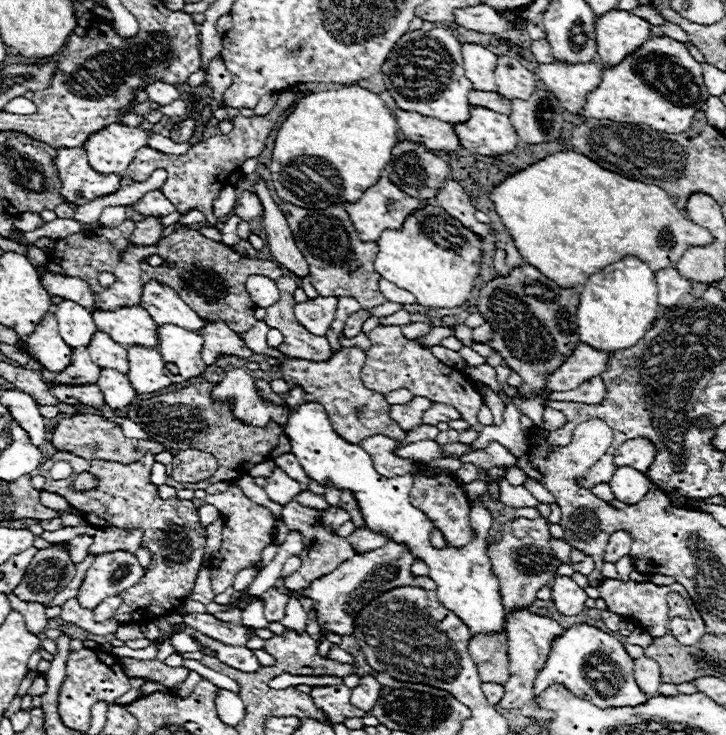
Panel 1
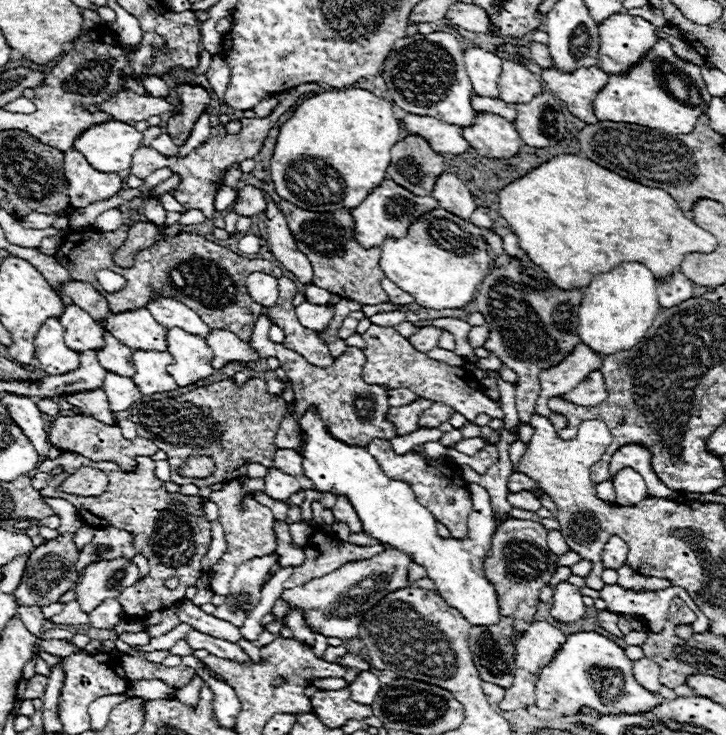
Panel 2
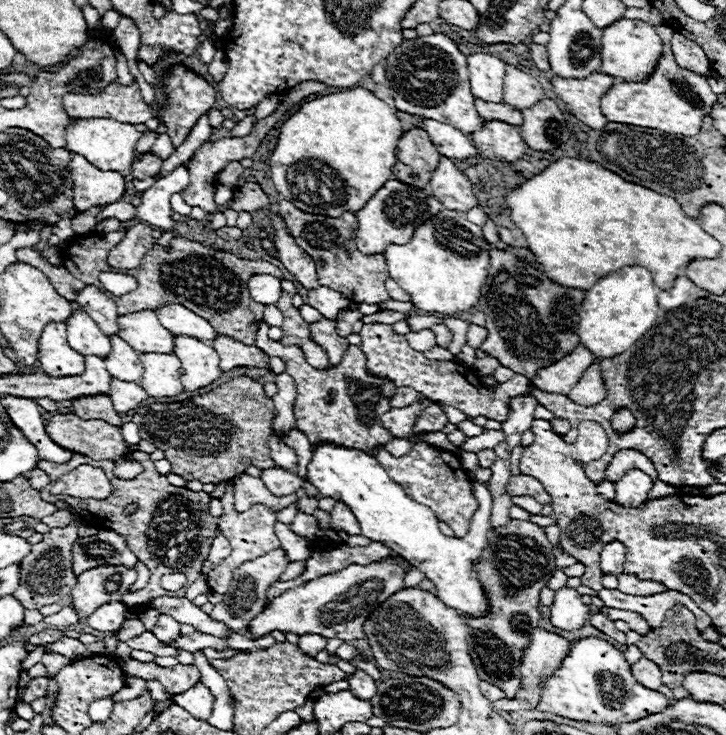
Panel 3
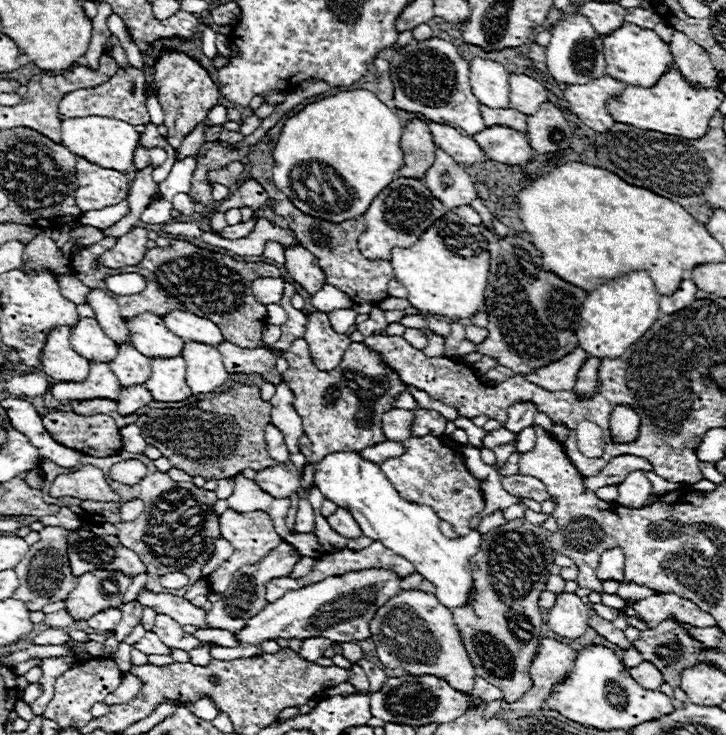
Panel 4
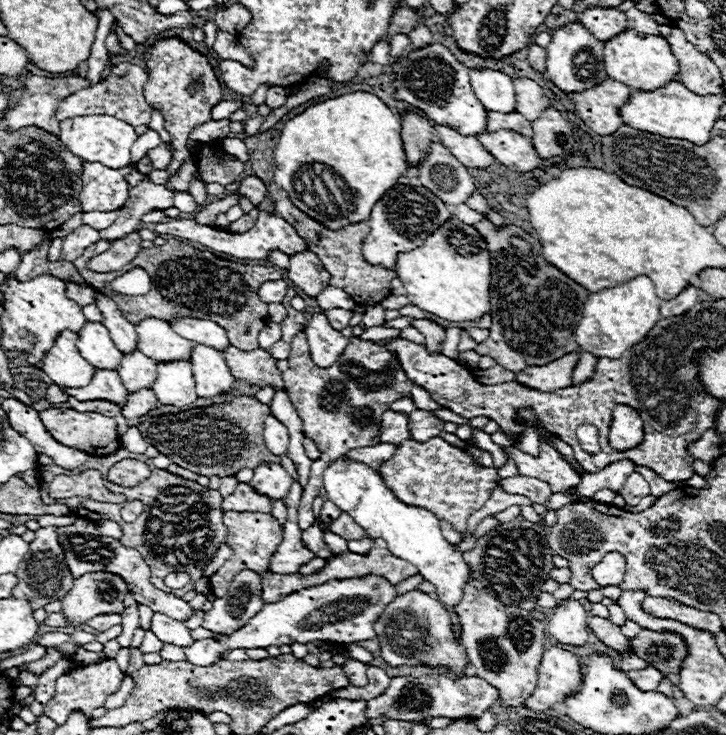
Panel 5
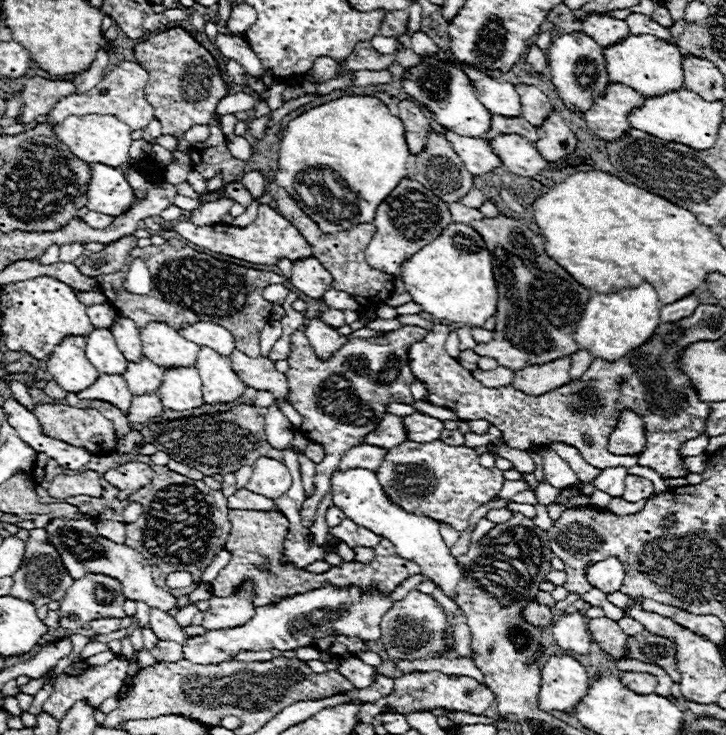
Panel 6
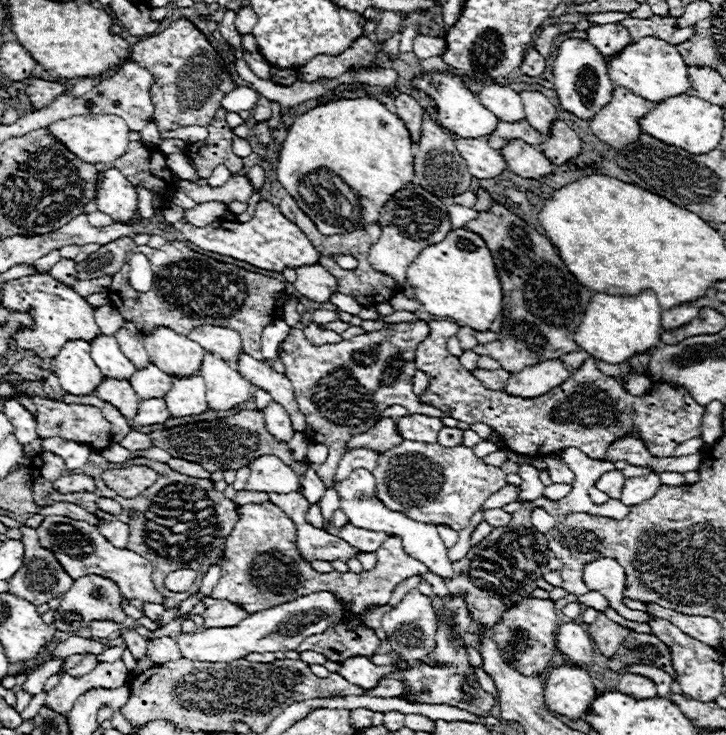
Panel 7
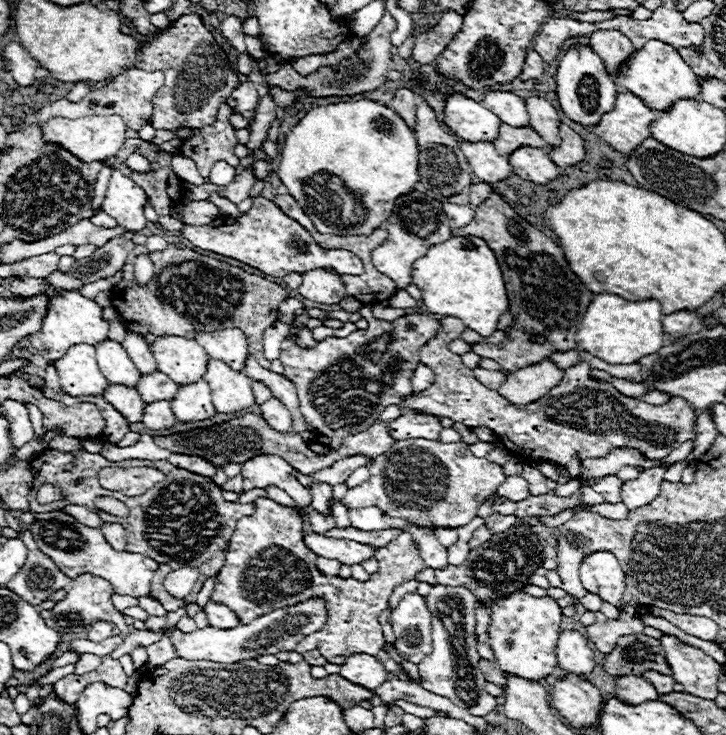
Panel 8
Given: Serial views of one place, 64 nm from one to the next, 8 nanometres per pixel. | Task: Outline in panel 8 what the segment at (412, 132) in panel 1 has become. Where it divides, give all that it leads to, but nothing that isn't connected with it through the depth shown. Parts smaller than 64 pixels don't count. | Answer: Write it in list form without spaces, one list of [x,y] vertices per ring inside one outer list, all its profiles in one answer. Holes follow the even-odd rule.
[[[460,142],[460,150],[482,182],[500,182],[512,174],[508,158],[500,156],[490,142]]]

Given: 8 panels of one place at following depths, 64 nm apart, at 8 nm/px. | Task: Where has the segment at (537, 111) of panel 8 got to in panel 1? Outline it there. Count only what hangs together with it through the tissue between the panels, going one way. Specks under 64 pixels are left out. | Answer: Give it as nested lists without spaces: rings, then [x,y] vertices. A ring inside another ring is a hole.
[[[500,56],[494,68],[494,78],[498,84],[498,94],[506,98],[528,98],[538,86],[536,76],[526,70],[516,58]]]

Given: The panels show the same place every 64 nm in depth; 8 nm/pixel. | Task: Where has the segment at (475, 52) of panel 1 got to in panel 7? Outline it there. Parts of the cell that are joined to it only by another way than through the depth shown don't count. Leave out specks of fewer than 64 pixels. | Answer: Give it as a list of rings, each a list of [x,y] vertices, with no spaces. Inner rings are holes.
[[[484,84],[476,96],[482,106],[486,106],[492,114],[496,114],[504,122],[518,122],[524,120],[524,108],[518,92],[510,86],[500,84]]]

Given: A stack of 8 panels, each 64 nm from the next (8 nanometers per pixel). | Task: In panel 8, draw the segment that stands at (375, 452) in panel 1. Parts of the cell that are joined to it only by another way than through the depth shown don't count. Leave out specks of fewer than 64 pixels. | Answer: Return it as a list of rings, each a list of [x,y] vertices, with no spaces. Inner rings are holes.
[[[438,440],[396,442],[392,450],[374,458],[370,480],[344,496],[346,506],[378,506],[386,514],[406,518],[418,526],[460,528],[468,524],[478,506],[506,480],[502,466],[476,458],[464,442],[442,444]]]

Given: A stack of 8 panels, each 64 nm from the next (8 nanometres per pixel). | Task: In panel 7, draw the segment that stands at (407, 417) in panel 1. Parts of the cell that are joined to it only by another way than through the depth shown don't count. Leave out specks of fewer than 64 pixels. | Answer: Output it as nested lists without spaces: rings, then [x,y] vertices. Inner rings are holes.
[[[382,418],[372,430],[366,434],[358,434],[358,438],[352,438],[348,442],[348,450],[352,448],[372,448],[374,452],[386,452],[392,450],[402,442],[402,436],[396,428],[394,418]]]

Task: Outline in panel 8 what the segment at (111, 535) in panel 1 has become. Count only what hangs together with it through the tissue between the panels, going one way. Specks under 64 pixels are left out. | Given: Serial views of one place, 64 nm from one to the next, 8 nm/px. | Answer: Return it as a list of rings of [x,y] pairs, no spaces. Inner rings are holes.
[[[42,512],[42,514],[36,514],[38,516],[38,522],[34,526],[30,526],[32,534],[34,534],[34,540],[38,544],[38,548],[54,558],[56,566],[66,572],[70,578],[78,578],[80,574],[94,574],[94,576],[100,576],[100,578],[106,578],[116,594],[122,594],[122,596],[134,596],[134,598],[142,598],[142,596],[150,596],[150,580],[152,580],[152,574],[156,572],[158,564],[152,560],[152,558],[146,558],[142,554],[134,554],[134,552],[118,552],[114,550],[106,538],[100,534],[98,528],[90,528],[78,520],[74,520],[72,516],[68,514],[62,514],[62,512]]]

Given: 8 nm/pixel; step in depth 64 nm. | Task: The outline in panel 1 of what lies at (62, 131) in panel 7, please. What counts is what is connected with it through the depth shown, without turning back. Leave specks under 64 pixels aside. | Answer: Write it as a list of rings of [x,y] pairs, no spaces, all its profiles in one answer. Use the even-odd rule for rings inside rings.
[[[112,124],[102,128],[98,134],[92,134],[84,148],[94,170],[100,174],[122,176],[136,152],[144,146],[148,146],[148,134],[144,130]]]

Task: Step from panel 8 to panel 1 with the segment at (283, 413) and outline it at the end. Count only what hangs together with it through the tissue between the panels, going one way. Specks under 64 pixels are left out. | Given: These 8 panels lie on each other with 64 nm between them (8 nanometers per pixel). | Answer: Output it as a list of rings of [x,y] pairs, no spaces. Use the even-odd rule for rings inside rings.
[[[282,454],[282,456],[278,456],[274,462],[276,462],[276,466],[278,466],[280,470],[286,470],[286,474],[290,474],[290,478],[294,478],[296,482],[300,482],[302,486],[306,486],[306,484],[310,482],[308,474],[302,470],[302,466],[300,466],[298,460],[294,458],[294,454]]]

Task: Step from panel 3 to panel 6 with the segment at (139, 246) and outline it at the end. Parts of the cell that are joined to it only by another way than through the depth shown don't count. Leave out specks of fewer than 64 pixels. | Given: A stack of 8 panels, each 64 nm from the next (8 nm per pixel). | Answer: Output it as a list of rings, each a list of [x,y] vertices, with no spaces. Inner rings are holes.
[[[128,236],[128,238],[120,238],[118,242],[110,242],[102,252],[86,258],[86,262],[80,266],[80,272],[86,276],[118,272],[126,264],[130,252],[136,248],[136,240],[138,238]]]

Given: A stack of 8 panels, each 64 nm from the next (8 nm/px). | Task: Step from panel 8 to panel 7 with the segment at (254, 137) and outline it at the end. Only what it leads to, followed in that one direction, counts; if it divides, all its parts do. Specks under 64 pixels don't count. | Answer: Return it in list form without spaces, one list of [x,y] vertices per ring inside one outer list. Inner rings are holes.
[[[260,97],[257,102],[256,108],[252,110],[253,117],[256,118],[256,122],[262,122],[262,120],[268,120],[272,117],[270,110],[270,100],[264,97]]]

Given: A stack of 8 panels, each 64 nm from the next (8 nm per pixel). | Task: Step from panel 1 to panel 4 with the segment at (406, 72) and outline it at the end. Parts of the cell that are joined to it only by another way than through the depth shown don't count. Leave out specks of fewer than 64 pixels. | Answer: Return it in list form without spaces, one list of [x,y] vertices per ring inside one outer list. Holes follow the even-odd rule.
[[[428,38],[408,44],[396,50],[390,58],[390,80],[394,84],[396,108],[422,114],[428,120],[454,126],[460,134],[472,136],[478,130],[484,130],[486,124],[478,110],[480,102],[472,94],[468,74],[468,62],[458,54],[452,42],[442,38]]]

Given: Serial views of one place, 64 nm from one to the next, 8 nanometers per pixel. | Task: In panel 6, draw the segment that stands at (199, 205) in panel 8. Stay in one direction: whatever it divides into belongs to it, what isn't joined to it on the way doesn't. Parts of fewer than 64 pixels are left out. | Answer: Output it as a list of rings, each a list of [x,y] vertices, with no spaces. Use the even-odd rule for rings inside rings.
[[[220,198],[220,200],[214,200],[214,202],[206,202],[198,210],[192,212],[190,222],[194,222],[196,226],[216,224],[216,222],[220,222],[220,218],[224,214],[228,214],[232,204],[234,204],[234,200],[230,200],[230,198]]]

